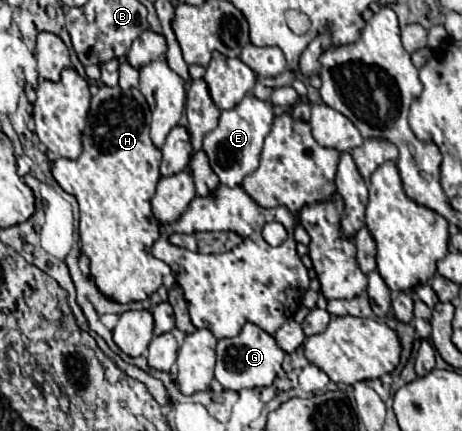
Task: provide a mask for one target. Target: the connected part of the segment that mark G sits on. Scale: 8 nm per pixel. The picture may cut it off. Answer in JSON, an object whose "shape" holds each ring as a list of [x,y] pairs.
{"shape":[[[248,322],[242,332],[234,338],[222,338],[216,346],[216,380],[228,390],[242,390],[242,388],[262,388],[270,386],[276,378],[276,372],[282,366],[284,350],[276,344],[274,336],[258,328],[256,324]]]}

